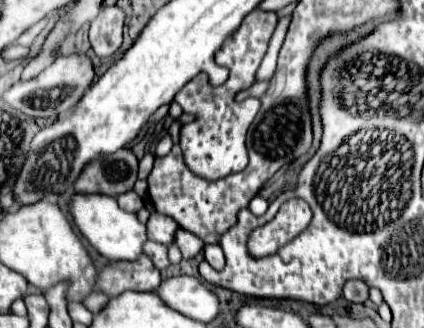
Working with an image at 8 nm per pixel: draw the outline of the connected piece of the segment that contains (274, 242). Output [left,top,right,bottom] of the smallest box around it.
[247,198,313,260]

